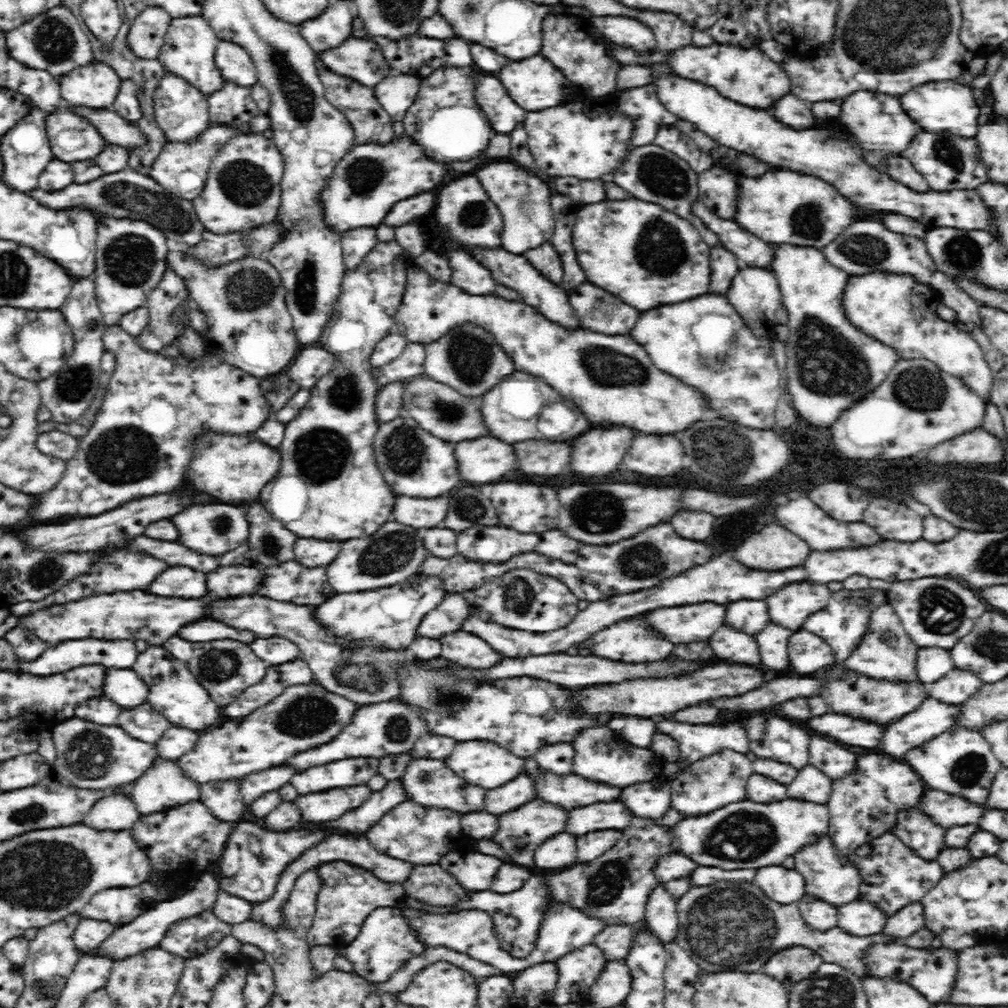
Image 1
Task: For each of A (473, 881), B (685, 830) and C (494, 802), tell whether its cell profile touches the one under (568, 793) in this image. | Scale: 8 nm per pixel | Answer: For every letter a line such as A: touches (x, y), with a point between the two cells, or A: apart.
A: apart
B: apart
C: touches (534, 783)

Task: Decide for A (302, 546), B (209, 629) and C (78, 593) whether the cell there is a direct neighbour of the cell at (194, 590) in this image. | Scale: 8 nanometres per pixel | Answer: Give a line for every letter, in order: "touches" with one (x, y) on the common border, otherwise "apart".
A: apart
B: apart
C: touches (155, 578)

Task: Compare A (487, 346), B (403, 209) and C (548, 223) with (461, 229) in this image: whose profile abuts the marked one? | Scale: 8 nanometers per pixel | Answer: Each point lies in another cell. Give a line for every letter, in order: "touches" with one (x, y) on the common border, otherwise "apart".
A: apart
B: touches (435, 202)
C: touches (493, 204)

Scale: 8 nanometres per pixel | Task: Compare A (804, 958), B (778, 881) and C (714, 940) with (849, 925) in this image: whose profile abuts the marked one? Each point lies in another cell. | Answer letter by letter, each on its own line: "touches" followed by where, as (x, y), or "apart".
A: apart
B: apart
C: touches (856, 934)

